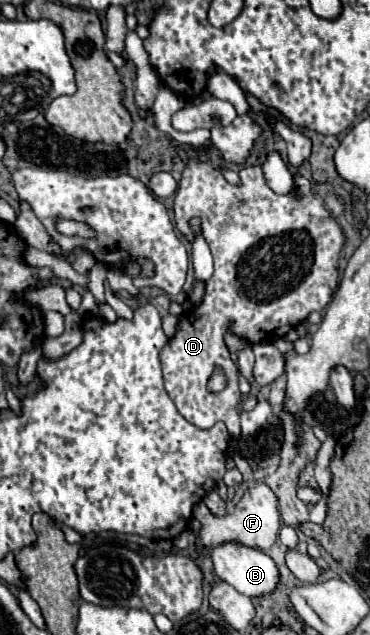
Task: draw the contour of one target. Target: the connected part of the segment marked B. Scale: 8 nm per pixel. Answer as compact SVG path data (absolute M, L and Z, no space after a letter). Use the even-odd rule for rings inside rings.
M222 544L210 550L212 554L212 562L214 562L214 574L232 584L240 594L248 596L248 598L264 598L272 592L276 592L278 584L280 584L280 572L276 568L276 562L262 550L258 548L246 548L240 544Z

